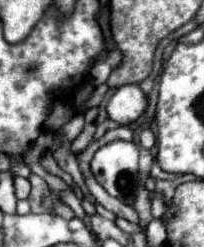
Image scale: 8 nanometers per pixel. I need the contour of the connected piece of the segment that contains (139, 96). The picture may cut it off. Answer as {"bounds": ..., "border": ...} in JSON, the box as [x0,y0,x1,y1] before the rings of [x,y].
{"bounds":[107,85,147,125],"border":[[[123,85],[119,87],[107,103],[109,119],[119,125],[135,123],[147,111],[147,95],[139,85]]]}

